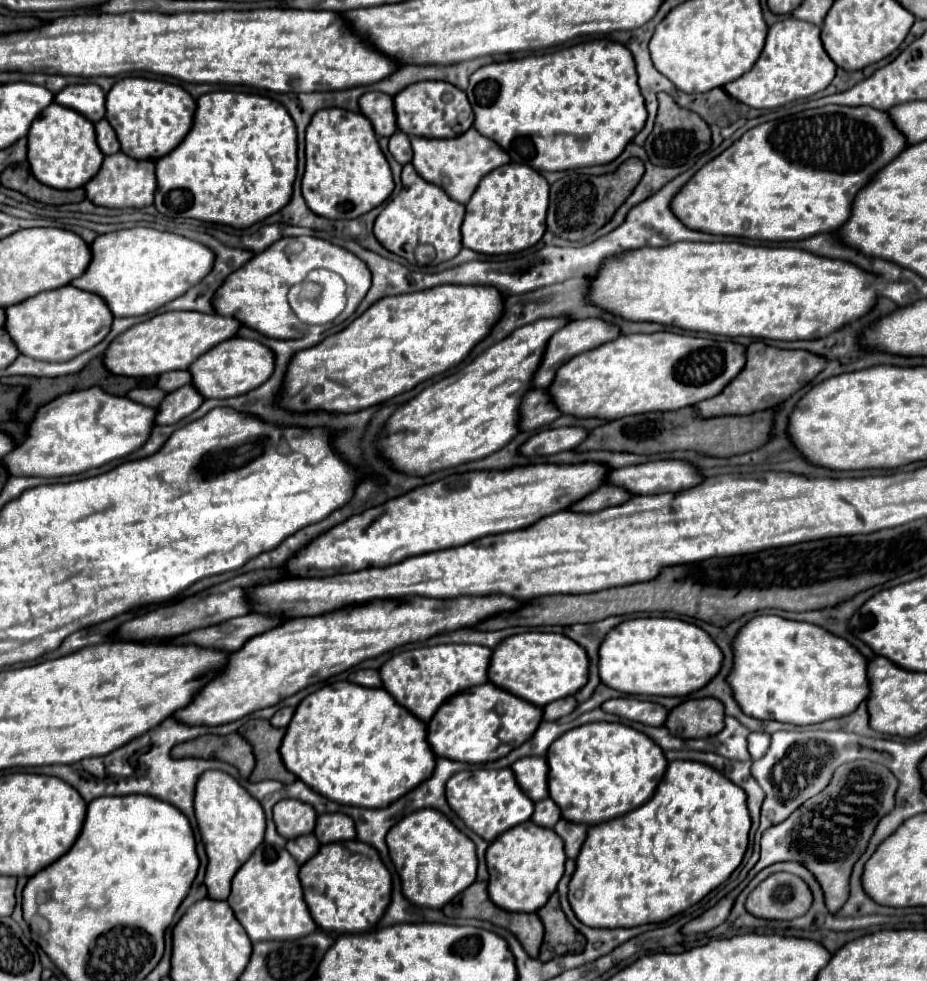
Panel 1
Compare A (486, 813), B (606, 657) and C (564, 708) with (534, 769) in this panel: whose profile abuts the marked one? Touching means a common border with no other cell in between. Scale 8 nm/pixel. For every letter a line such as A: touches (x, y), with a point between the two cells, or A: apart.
A: touches (520, 787)
B: apart
C: apart

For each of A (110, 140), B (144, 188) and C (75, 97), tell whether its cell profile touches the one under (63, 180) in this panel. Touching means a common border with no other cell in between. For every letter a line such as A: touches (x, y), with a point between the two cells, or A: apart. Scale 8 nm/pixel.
A: touches (96, 140)
B: touches (96, 172)
C: touches (75, 110)

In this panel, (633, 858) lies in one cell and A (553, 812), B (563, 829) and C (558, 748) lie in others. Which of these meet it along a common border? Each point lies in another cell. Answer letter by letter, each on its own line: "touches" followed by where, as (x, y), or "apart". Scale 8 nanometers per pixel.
A: apart
B: touches (582, 843)
C: touches (638, 806)

